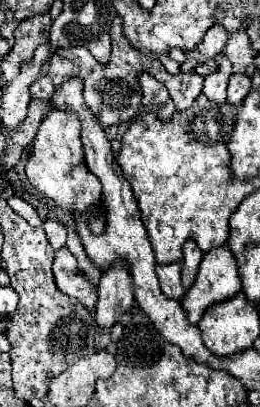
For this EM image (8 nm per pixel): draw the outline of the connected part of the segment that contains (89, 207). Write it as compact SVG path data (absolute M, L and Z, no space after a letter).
M51 108L33 140L33 154L27 160L25 174L41 194L55 202L57 208L85 214L89 220L89 230L93 234L103 234L107 222L105 214L101 212L101 182L95 178L95 174L87 172L79 132L81 124L71 110Z

